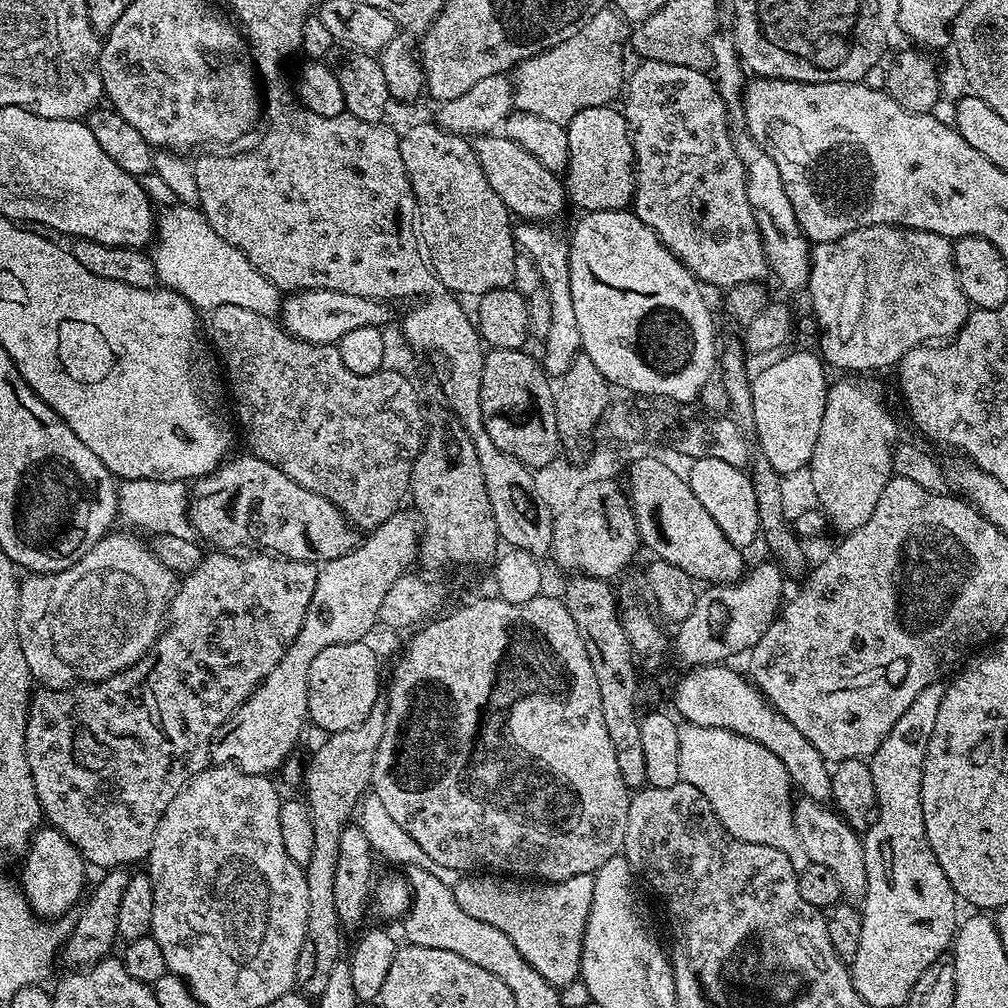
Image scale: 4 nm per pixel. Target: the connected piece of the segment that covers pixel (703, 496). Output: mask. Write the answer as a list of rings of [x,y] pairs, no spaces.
[[[719,458],[692,460],[690,466],[692,469],[686,472],[686,479],[698,502],[710,510],[710,518],[718,522],[729,542],[741,550],[747,549],[747,544],[754,543],[761,535],[758,498],[754,498],[751,475],[745,469],[730,466],[730,462],[722,462]]]

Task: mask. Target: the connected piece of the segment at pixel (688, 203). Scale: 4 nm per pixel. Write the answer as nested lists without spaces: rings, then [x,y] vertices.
[[[647,58],[641,60],[641,64],[629,76],[627,73],[626,87],[622,92],[622,101],[624,100],[622,111],[628,123],[628,133],[636,159],[636,189],[632,195],[631,211],[636,213],[639,220],[646,222],[646,226],[650,226],[650,230],[654,230],[654,234],[658,234],[661,242],[696,275],[696,279],[700,281],[701,285],[713,284],[716,288],[722,288],[721,290],[729,290],[740,283],[763,281],[764,275],[767,277],[770,272],[768,259],[764,253],[762,234],[758,230],[754,210],[746,196],[746,170],[742,166],[742,158],[738,158],[736,147],[732,141],[733,129],[730,127],[728,108],[724,99],[720,97],[715,79],[707,71],[699,68],[674,66],[674,62],[658,62]]]

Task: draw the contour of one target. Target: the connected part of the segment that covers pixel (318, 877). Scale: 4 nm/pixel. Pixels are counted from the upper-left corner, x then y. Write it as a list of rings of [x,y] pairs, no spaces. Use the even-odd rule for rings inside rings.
[[[381,698],[374,702],[374,710],[366,714],[358,726],[350,730],[331,733],[320,749],[307,757],[302,772],[302,788],[308,791],[306,803],[314,826],[314,850],[310,862],[303,865],[306,878],[306,938],[298,950],[295,987],[309,998],[318,998],[326,990],[330,970],[342,958],[340,932],[342,925],[334,902],[334,870],[338,870],[338,838],[349,827],[351,818],[359,809],[366,793],[372,787],[374,758],[386,730],[388,701]]]

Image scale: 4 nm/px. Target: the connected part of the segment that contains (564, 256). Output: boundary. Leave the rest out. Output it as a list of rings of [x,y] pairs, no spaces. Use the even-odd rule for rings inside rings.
[[[520,222],[515,225],[514,235],[517,249],[523,255],[534,258],[541,285],[550,294],[550,334],[542,338],[542,363],[549,377],[559,378],[574,362],[574,358],[581,355],[582,349],[578,334],[578,318],[574,315],[574,297],[570,294],[569,241],[566,236],[564,240],[563,234],[555,232],[552,228],[555,227],[544,222]]]

